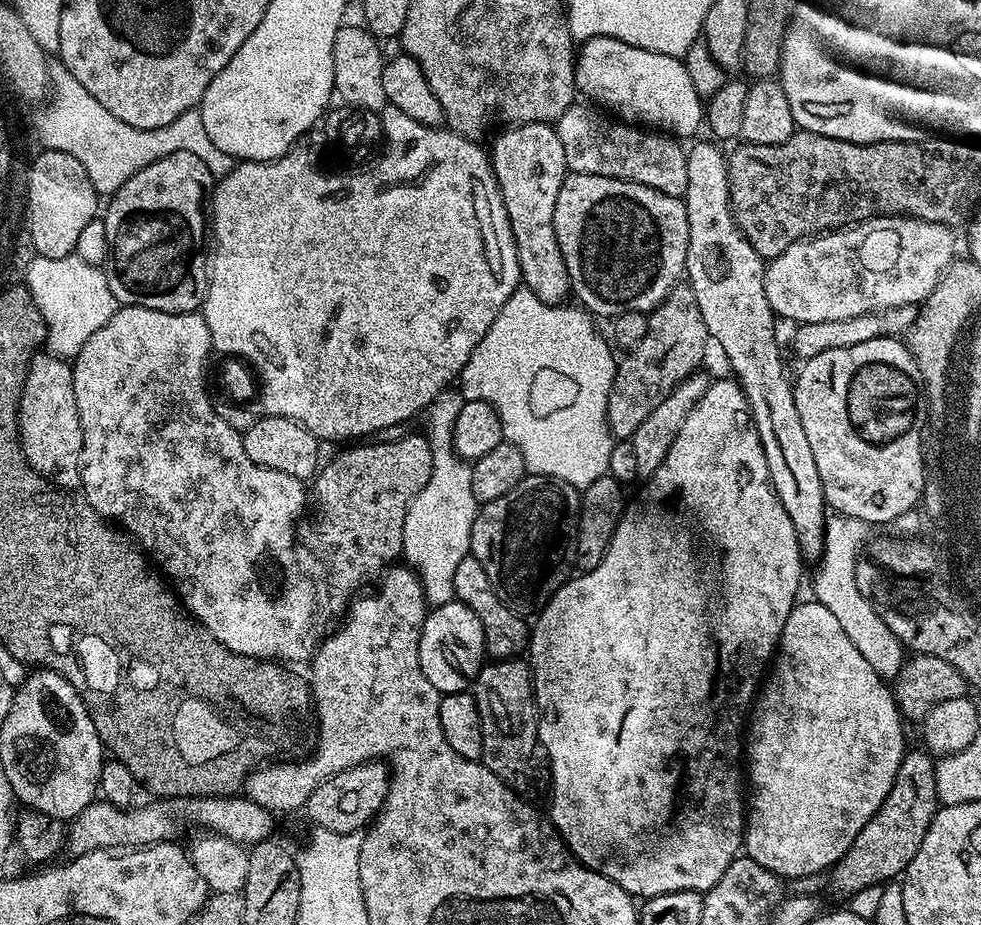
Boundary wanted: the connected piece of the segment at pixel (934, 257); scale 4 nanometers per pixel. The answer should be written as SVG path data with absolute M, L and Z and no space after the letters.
M875 216L874 219L863 224L854 224L847 228L838 228L830 232L822 232L819 236L811 237L807 240L800 240L796 244L791 244L782 254L778 254L774 259L767 261L764 270L764 285L766 286L766 298L770 302L773 313L777 317L789 316L796 320L797 325L809 324L810 322L838 322L846 318L858 318L858 314L870 314L878 312L882 308L897 308L907 304L921 305L928 299L930 293L936 288L940 276L951 266L956 252L956 235L953 229L947 228L938 222L926 222L917 216Z

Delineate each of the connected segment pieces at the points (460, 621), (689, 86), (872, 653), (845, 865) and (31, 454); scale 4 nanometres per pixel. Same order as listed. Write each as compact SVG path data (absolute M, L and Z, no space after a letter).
M457 599L449 604L435 605L424 617L418 658L422 674L426 674L426 678L430 678L430 686L442 694L469 691L486 660L484 631L482 622L478 622L478 614Z
M595 36L579 45L574 59L579 95L615 114L625 124L685 138L694 135L705 123L705 101L698 90L694 90L690 70L686 70L679 56L667 56L630 46L630 42L622 42L618 38Z
M829 515L824 525L824 551L818 557L820 565L816 568L816 577L812 580L811 595L826 610L834 613L834 618L842 622L842 630L846 630L846 638L858 646L858 654L874 666L874 674L878 674L885 682L895 681L896 675L902 670L906 659L906 649L886 626L886 622L876 612L876 607L864 597L856 581L856 561L861 559L870 537L869 525L863 524L849 516Z
M905 751L890 794L886 794L874 818L862 826L862 834L854 838L848 853L831 869L834 895L856 896L867 888L875 889L885 882L895 881L906 866L910 866L910 858L918 854L918 846L922 846L922 838L926 838L926 830L930 830L930 822L938 807L936 760L927 751L919 751Z
M37 354L28 367L24 389L20 395L20 445L26 454L26 462L38 474L42 474L57 488L76 490L80 483L80 455L82 454L82 426L78 414L78 402L74 398L74 374L72 364L59 354Z

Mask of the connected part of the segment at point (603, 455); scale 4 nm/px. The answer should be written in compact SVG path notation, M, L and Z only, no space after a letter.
M523 286L517 288L514 294L510 294L506 306L502 306L502 310L498 310L498 318L494 318L490 330L486 330L482 342L478 342L478 346L474 346L474 354L470 354L466 366L460 371L458 391L464 395L465 400L490 402L498 410L504 431L504 440L509 444L518 446L518 450L522 450L525 469L531 475L550 476L554 480L561 480L570 486L574 486L577 490L583 490L590 487L594 482L598 482L598 478L608 475L610 450L614 443L612 431L608 428L608 395L616 377L618 360L617 357L612 357L607 342L600 337L600 332L596 329L597 321L583 307L568 307L567 303L547 304L542 302L542 298L538 298L538 294L534 294L528 288Z

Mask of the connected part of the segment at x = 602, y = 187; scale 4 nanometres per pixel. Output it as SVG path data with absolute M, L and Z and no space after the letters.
M569 172L562 182L562 190L558 190L558 202L554 202L554 234L558 234L558 246L562 246L562 258L566 258L566 270L570 274L572 283L571 295L577 296L579 303L593 317L608 316L615 318L626 311L640 311L651 313L653 308L664 303L673 295L675 286L685 275L686 246L688 245L688 219L686 218L686 206L683 199L670 194L662 194L650 186L642 186L634 182L626 182L618 178L606 178L598 174L582 174L581 172Z

